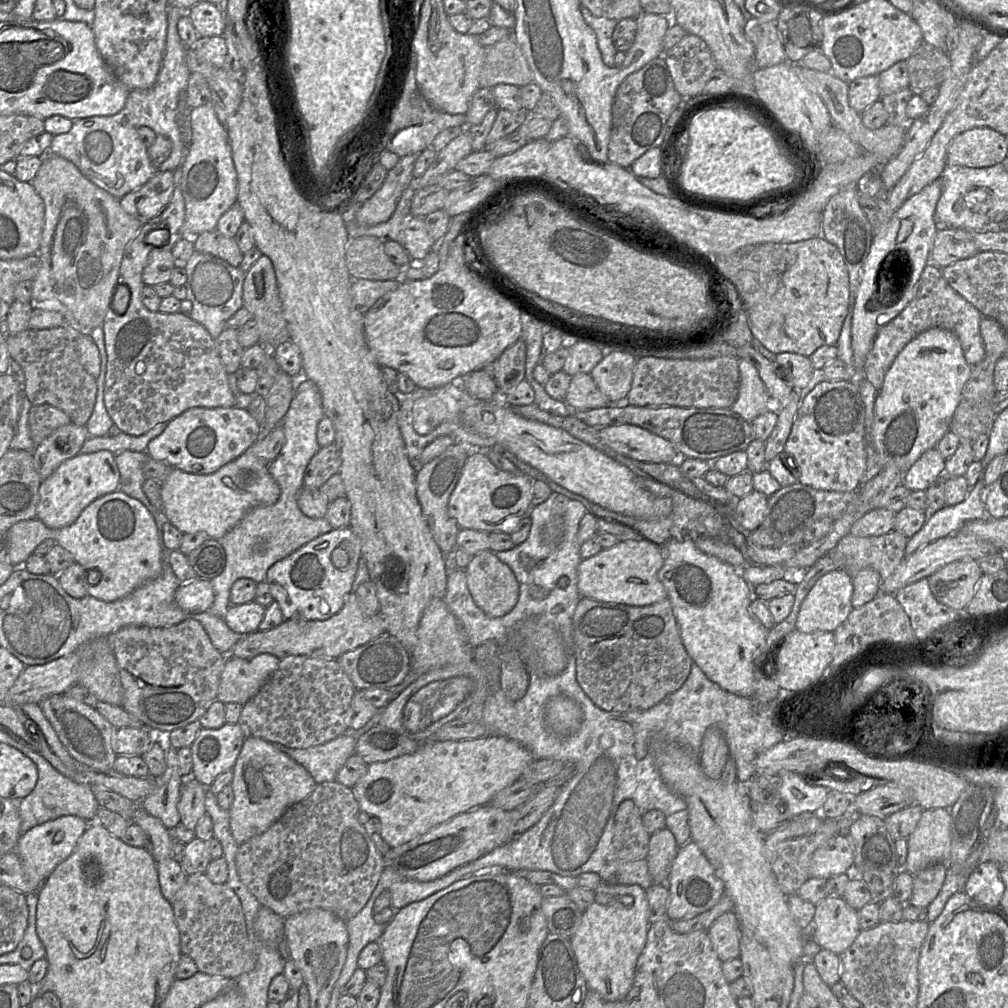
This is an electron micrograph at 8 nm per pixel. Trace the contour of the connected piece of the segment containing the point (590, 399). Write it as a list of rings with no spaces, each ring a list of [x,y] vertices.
[[[577,373],[571,377],[564,401],[572,410],[589,410],[611,405],[610,399],[600,391],[590,373]]]

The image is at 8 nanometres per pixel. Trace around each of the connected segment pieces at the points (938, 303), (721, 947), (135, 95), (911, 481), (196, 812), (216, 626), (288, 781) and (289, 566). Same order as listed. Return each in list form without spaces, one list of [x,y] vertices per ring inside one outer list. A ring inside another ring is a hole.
[[[931,262],[927,263],[916,285],[913,299],[896,317],[879,329],[866,358],[864,378],[870,381],[878,392],[885,374],[906,344],[921,332],[933,327],[953,332],[960,340],[967,363],[969,365],[978,363],[986,356],[980,333],[982,317],[975,306],[949,285],[943,276],[942,268]]]
[[[734,911],[720,915],[707,933],[713,950],[722,962],[739,957],[741,926]]]
[[[168,7],[166,50],[152,87],[131,90],[124,108],[115,115],[75,120],[69,132],[53,136],[50,154],[57,154],[71,161],[85,177],[118,199],[143,186],[157,170],[178,169],[188,152],[176,122],[178,102],[191,74],[185,62],[186,47],[177,30],[178,20],[188,10]],[[141,126],[151,128],[156,135],[163,135],[172,142],[171,153],[159,168],[152,164],[148,148],[138,134],[137,130]]]
[[[937,448],[924,452],[904,474],[902,485],[913,490],[926,490],[945,472],[946,459]]]
[[[188,777],[184,781],[177,808],[180,822],[186,828],[195,830],[199,821],[206,814],[206,792],[207,788],[193,777]]]
[[[210,612],[203,615],[191,615],[191,619],[198,621],[209,636],[213,646],[222,654],[229,655],[235,644],[245,635],[233,632],[223,618]]]
[[[246,737],[233,767],[231,786],[234,800],[230,809],[230,829],[238,845],[264,833],[292,805],[306,799],[317,783],[299,763],[262,738]]]
[[[351,527],[332,529],[310,542],[306,543],[286,558],[273,564],[267,571],[266,581],[275,602],[280,606],[284,619],[301,618],[305,620],[327,620],[338,613],[343,607],[348,595],[352,592],[352,585],[358,570],[361,557],[361,542]],[[340,547],[348,554],[346,567],[337,568],[332,563],[331,554]]]

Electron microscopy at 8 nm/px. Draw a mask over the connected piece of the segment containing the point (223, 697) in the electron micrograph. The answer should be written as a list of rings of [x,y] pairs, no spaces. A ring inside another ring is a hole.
[[[259,654],[251,659],[227,656],[217,701],[246,704],[277,670],[279,662],[272,654]]]

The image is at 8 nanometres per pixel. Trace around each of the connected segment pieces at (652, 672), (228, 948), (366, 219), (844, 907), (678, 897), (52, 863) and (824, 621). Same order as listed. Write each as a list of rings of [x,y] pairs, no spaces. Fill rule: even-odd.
[[[581,598],[573,614],[576,680],[605,711],[647,710],[686,681],[691,665],[668,598],[647,606],[629,606]]]
[[[205,873],[188,875],[170,903],[180,932],[181,952],[193,959],[200,972],[235,980],[255,968],[256,940],[246,927],[239,897],[226,883],[215,884]]]
[[[418,155],[401,157],[397,164],[388,170],[381,187],[357,210],[355,221],[358,224],[374,226],[390,218],[403,191],[411,184],[413,167]]]
[[[827,895],[818,904],[806,937],[811,936],[820,948],[841,955],[856,939],[861,927],[858,910],[843,897]]]
[[[692,840],[679,847],[666,885],[670,893],[667,918],[671,921],[691,918],[703,913],[715,906],[725,894],[723,881],[715,874],[709,860]]]
[[[68,815],[44,822],[21,835],[14,851],[19,854],[25,873],[36,883],[36,887],[41,887],[57,865],[74,852],[88,825],[85,819]]]
[[[835,569],[821,576],[803,599],[796,620],[795,629],[811,633],[817,631],[833,632],[852,611],[852,576],[843,569]]]

